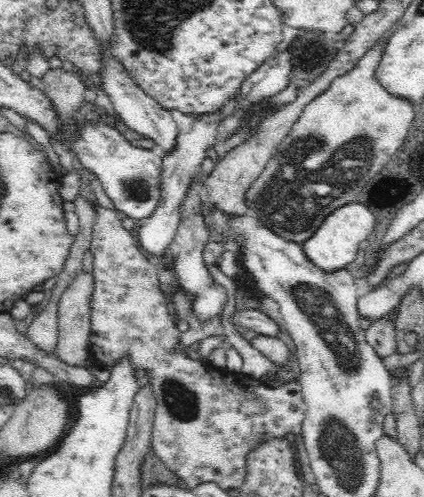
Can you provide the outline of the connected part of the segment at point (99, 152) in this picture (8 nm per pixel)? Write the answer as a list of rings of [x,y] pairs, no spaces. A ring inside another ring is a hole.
[[[84,121],[79,132],[79,139],[71,142],[71,152],[77,154],[81,164],[90,172],[99,176],[106,194],[112,199],[114,207],[126,216],[128,223],[132,220],[144,220],[160,206],[161,172],[163,157],[159,150],[137,148],[111,125],[100,125]]]

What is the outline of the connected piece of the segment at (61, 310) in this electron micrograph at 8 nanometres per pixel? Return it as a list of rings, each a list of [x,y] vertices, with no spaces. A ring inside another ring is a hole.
[[[82,271],[77,274],[68,285],[66,290],[61,292],[58,298],[58,344],[56,345],[57,357],[66,361],[66,364],[84,366],[86,361],[92,358],[91,340],[93,335],[91,325],[91,312],[97,291],[97,281],[92,272]]]

